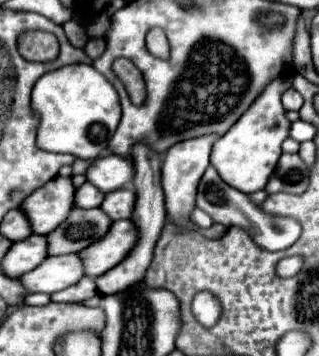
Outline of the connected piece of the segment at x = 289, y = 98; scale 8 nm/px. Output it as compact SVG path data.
M293 88L285 90L281 100L283 100L283 108L285 110L299 110L303 106L303 96L297 90L293 90Z

